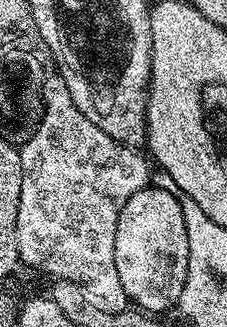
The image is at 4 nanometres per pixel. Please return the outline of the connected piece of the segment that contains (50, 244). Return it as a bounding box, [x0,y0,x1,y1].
[16,74,152,311]

